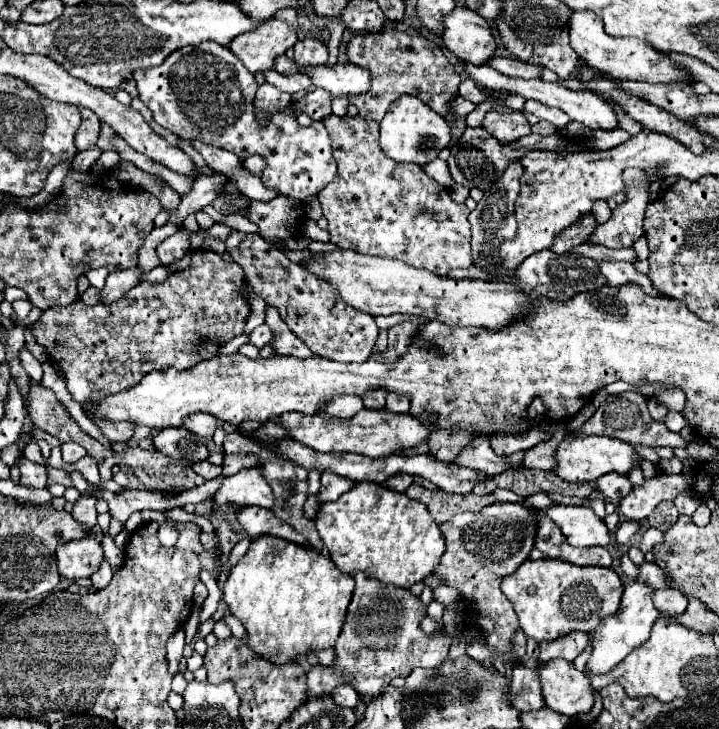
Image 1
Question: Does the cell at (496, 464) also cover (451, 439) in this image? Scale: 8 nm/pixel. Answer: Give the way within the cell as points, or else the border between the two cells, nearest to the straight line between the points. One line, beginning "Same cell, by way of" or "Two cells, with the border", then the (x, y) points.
Two cells, with the border (452, 464), (452, 462), (456, 459), (456, 456), (459, 456), (459, 453), (472, 440), (474, 440), (474, 438), (477, 438), (477, 434)

